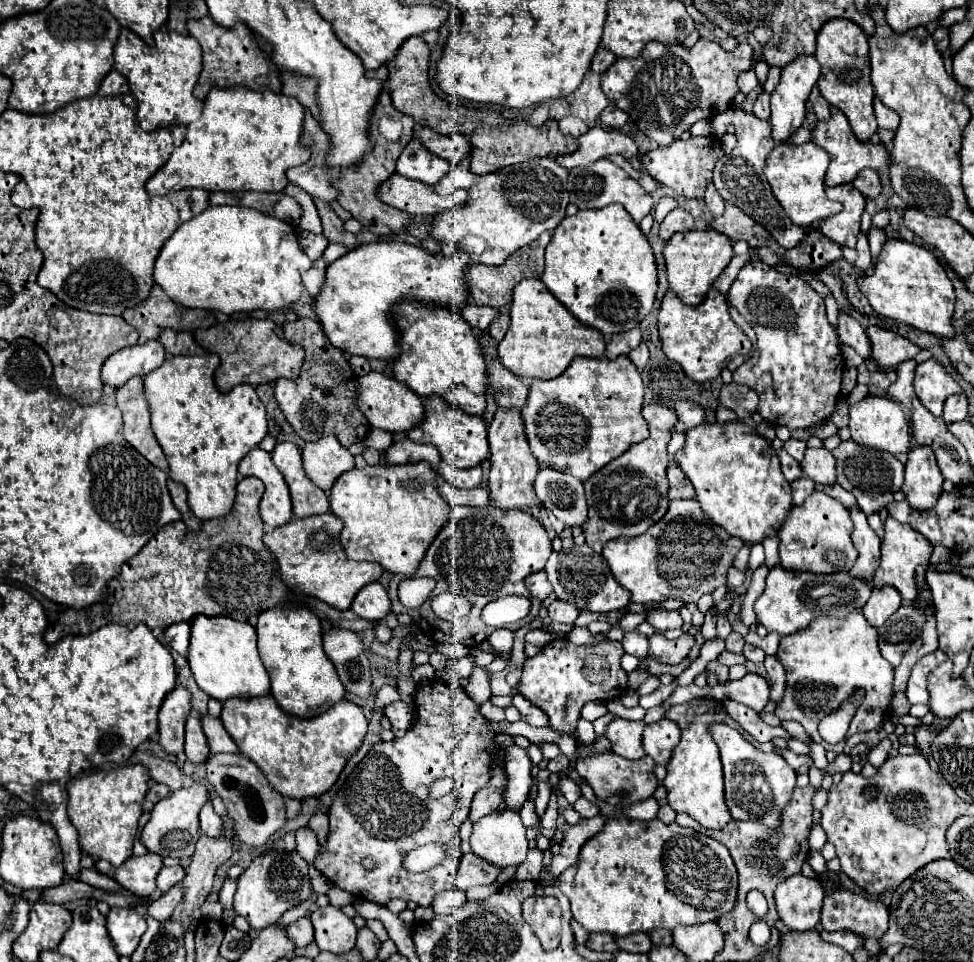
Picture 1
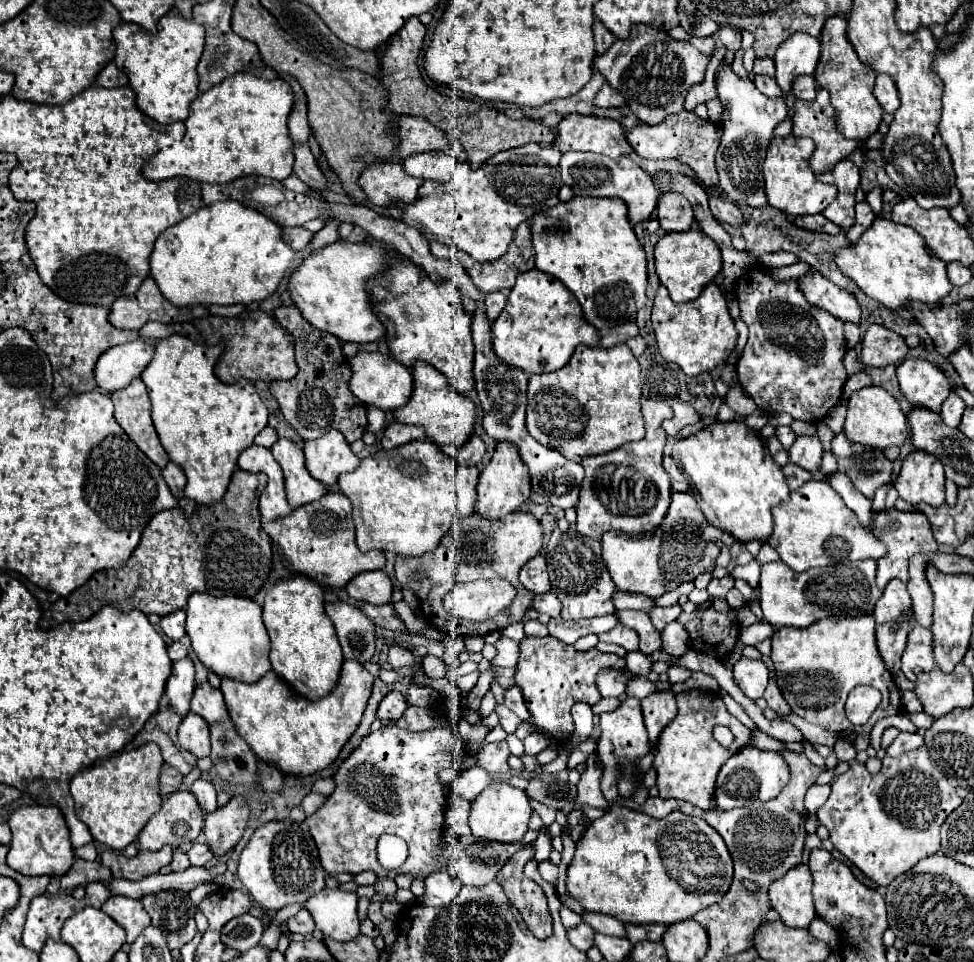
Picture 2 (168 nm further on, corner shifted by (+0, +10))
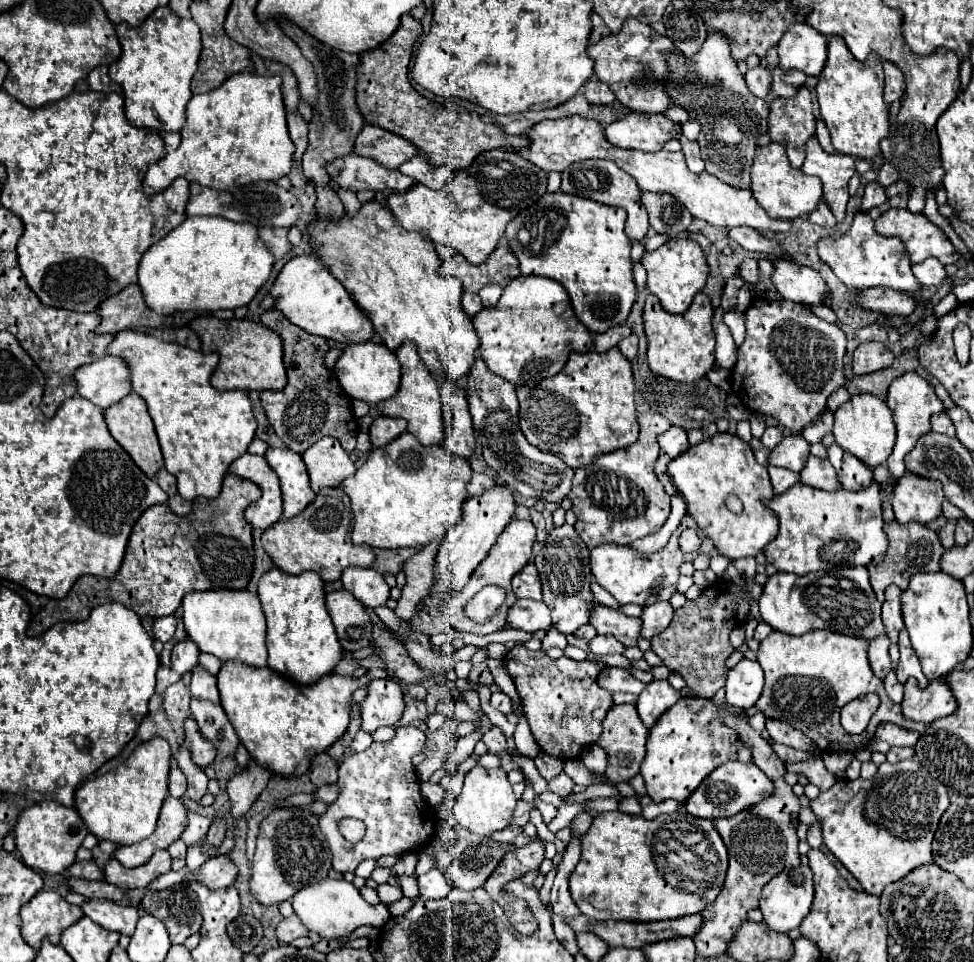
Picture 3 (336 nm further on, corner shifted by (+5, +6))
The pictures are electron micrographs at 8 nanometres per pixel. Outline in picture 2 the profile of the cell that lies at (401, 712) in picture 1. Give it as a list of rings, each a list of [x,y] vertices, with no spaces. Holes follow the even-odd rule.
[[[389,691],[383,701],[379,703],[377,709],[377,719],[389,719],[389,721],[397,721],[403,717],[405,709],[407,709],[407,701],[399,691]]]

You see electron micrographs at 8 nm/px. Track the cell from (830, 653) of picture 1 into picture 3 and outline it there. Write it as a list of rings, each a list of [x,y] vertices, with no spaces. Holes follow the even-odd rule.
[[[826,629],[810,631],[800,637],[772,631],[758,649],[758,663],[766,673],[766,685],[756,707],[766,717],[788,721],[806,737],[810,737],[822,751],[856,751],[868,745],[868,733],[872,731],[872,727],[868,727],[864,735],[846,733],[840,725],[840,707],[864,693],[876,691],[880,695],[880,707],[874,715],[876,725],[890,721],[900,727],[924,733],[926,723],[908,721],[902,713],[902,707],[888,699],[882,679],[874,677],[866,657],[868,643],[868,639]]]

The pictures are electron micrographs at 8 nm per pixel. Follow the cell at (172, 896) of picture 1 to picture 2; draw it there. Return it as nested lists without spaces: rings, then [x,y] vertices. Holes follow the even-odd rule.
[[[173,849],[173,861],[171,861],[173,871],[185,871],[189,865],[191,865],[191,863],[189,863],[187,853],[181,851],[181,849]]]

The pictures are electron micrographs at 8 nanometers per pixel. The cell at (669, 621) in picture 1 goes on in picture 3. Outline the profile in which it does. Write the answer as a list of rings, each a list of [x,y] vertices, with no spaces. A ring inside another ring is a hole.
[[[666,601],[644,607],[644,611],[640,615],[640,619],[642,619],[642,637],[652,639],[654,635],[662,633],[672,621],[672,613],[674,613],[674,609]]]

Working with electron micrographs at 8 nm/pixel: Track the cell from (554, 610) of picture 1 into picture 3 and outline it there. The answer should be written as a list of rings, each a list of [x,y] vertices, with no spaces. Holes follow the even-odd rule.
[[[518,599],[514,603],[514,607],[508,611],[508,625],[514,629],[530,631],[530,633],[534,633],[538,629],[548,631],[552,627],[550,609],[546,607],[544,601]]]

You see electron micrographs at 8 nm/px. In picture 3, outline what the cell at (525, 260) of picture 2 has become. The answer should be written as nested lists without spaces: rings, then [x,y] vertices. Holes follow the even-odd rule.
[[[502,237],[494,253],[482,265],[472,265],[460,253],[454,253],[440,267],[442,275],[450,275],[462,281],[462,289],[470,293],[478,293],[486,285],[504,285],[520,275],[518,259],[510,253],[508,241]]]

